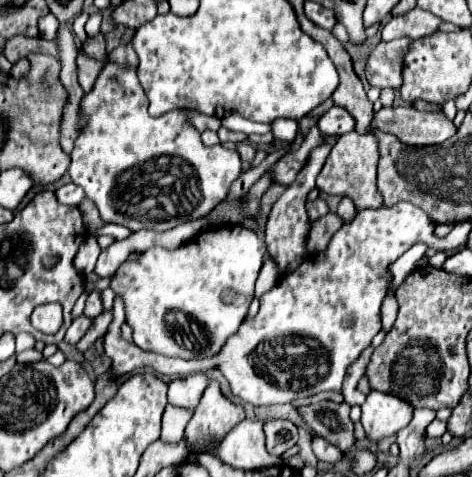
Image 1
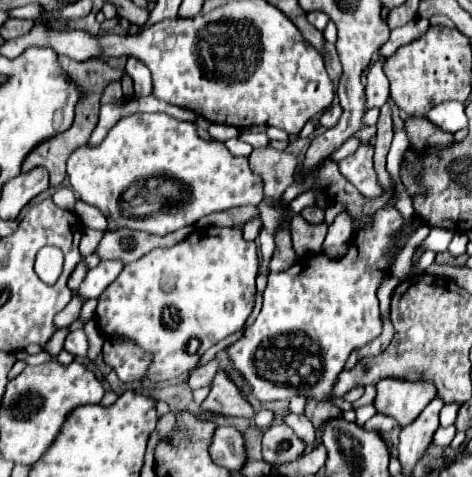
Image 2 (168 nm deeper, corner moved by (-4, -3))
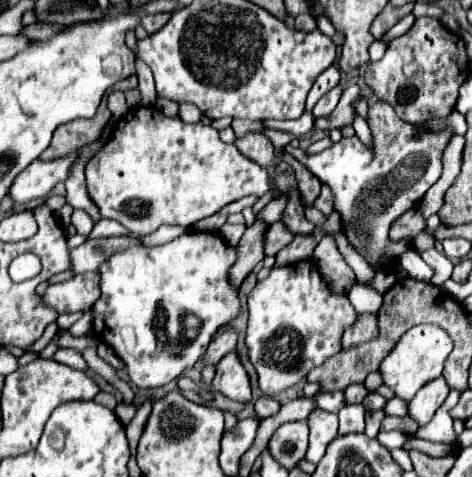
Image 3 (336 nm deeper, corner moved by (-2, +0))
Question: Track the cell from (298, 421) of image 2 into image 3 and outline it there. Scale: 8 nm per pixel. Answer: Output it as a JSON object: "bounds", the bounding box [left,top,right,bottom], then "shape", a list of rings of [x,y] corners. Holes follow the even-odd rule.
{"bounds":[254,397,282,419],"shape":[[[260,397],[260,399],[256,401],[256,405],[254,405],[256,413],[258,413],[262,419],[276,415],[276,413],[280,411],[280,407],[282,407],[282,405],[280,405],[276,399],[272,399],[272,397]]]}

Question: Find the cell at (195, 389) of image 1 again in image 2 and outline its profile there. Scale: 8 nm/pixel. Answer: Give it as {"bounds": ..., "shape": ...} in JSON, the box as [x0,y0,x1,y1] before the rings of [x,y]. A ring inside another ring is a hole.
{"bounds":[188,358,218,390],"shape":[[[212,358],[212,360],[206,362],[204,366],[192,370],[192,374],[190,374],[190,378],[188,378],[188,386],[190,386],[192,390],[202,388],[202,386],[210,386],[216,372],[218,372],[218,358]]]}

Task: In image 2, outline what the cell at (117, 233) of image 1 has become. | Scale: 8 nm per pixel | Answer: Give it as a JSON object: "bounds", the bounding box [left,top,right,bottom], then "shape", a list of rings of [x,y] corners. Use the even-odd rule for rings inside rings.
{"bounds":[80,230,104,256],"shape":[[[84,230],[84,234],[82,234],[82,240],[80,240],[80,254],[82,256],[88,256],[88,254],[92,254],[94,250],[96,250],[96,246],[98,246],[98,242],[100,242],[100,238],[104,236],[104,232],[98,232],[98,230]]]}

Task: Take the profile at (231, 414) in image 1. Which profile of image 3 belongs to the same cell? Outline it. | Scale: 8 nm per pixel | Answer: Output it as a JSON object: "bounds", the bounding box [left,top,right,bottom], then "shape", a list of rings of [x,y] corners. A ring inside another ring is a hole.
{"bounds":[212,353,250,403],"shape":[[[228,353],[226,357],[222,357],[222,361],[216,367],[216,375],[212,381],[212,389],[220,391],[222,395],[226,395],[228,399],[240,401],[240,403],[250,403],[250,381],[248,381],[248,373],[244,371],[244,367],[240,365],[236,353]]]}

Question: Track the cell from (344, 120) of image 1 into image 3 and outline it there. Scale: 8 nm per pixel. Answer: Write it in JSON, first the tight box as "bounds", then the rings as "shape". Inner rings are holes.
{"bounds":[312,85,342,119],"shape":[[[336,85],[332,91],[328,91],[328,93],[326,93],[318,103],[316,103],[312,115],[314,115],[316,119],[318,119],[318,117],[324,117],[324,115],[330,115],[330,113],[334,111],[334,107],[338,105],[340,95],[342,95],[342,87]]]}

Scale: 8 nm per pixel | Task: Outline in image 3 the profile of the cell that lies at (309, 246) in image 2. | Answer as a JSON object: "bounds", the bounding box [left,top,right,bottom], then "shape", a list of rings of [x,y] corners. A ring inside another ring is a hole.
{"bounds":[266,221,294,255],"shape":[[[278,221],[270,225],[270,235],[266,235],[266,255],[276,255],[288,243],[292,243],[294,233],[286,227],[286,223]]]}

